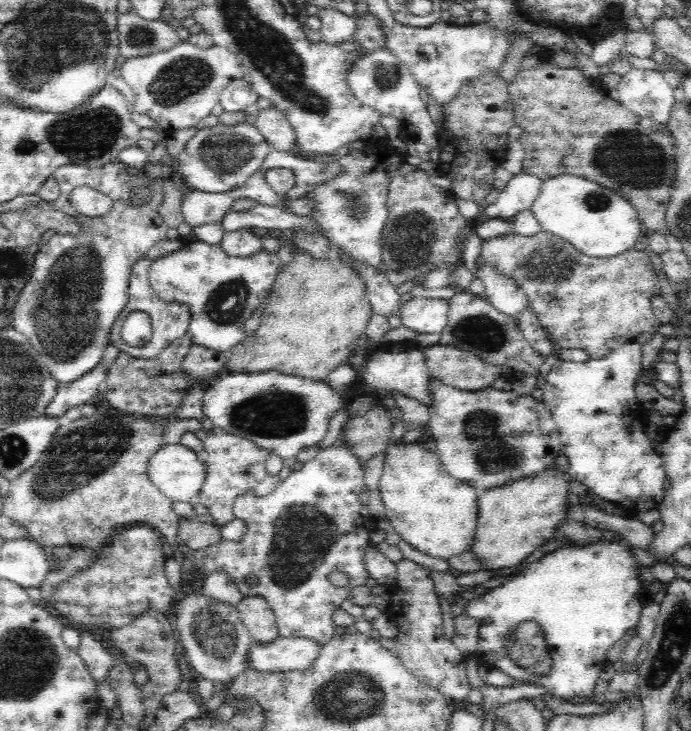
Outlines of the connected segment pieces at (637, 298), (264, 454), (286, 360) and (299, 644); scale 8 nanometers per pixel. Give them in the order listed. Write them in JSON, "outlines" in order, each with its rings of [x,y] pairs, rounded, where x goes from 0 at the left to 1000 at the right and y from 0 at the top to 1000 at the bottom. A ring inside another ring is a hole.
{"outlines":[[[[781,315],[770,323],[742,317],[735,323],[702,328],[687,361],[690,369],[700,363],[712,363],[721,376],[744,382],[744,387],[761,404],[767,425],[779,434],[781,446],[793,456],[799,468],[815,479],[839,476],[855,492],[876,490],[891,473],[916,465],[923,454],[946,456],[957,446],[944,421],[944,412],[955,406],[957,390],[933,343],[915,341],[891,350],[868,353],[851,350],[815,326],[790,316]]],[[[317,583],[307,584],[295,599],[292,629],[300,637],[300,650],[295,665],[287,679],[287,685],[300,695],[300,703],[307,706],[307,717],[318,724],[340,710],[337,703],[339,685],[346,679],[360,674],[370,662],[382,657],[385,648],[385,629],[391,617],[376,613],[365,602],[343,594],[333,594]]],[[[421,338],[424,352],[417,360],[407,361],[402,375],[395,386],[395,393],[391,405],[386,408],[384,421],[376,435],[376,449],[362,460],[356,461],[347,471],[343,471],[333,479],[333,490],[329,495],[330,503],[336,506],[336,510],[356,509],[356,510],[373,510],[382,509],[382,506],[402,506],[408,512],[421,512],[423,514],[436,514],[437,517],[453,517],[454,520],[463,520],[463,517],[472,517],[483,505],[489,505],[495,495],[508,487],[509,479],[515,476],[518,464],[527,460],[527,453],[535,435],[540,431],[537,423],[537,413],[531,406],[530,387],[524,383],[520,369],[511,367],[505,354],[495,350],[469,350],[469,353],[454,353],[444,346],[443,342],[434,342],[433,339]]],[[[404,871],[388,881],[368,878],[360,911],[382,919],[423,919],[447,915],[463,895],[466,880],[443,871]]]]}

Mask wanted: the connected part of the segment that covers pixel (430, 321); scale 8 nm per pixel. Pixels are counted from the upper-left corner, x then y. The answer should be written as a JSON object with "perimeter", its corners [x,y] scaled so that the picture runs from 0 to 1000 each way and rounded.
{"perimeter":[[[596,406],[580,419],[580,439],[606,457],[638,457],[648,443],[650,424],[645,409]]]}

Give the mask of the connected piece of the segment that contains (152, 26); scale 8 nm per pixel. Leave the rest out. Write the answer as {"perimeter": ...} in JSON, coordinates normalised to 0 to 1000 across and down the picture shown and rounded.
{"perimeter":[[[192,11],[169,25],[169,45],[172,74],[185,81],[240,71],[260,56],[255,34],[242,22],[208,27]]]}

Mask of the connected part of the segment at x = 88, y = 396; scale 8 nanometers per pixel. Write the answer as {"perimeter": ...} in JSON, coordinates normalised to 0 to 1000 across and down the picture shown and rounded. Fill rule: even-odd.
{"perimeter":[[[155,472],[145,497],[137,503],[122,509],[122,514],[116,514],[113,520],[96,523],[82,531],[82,538],[67,557],[65,566],[88,570],[100,558],[114,557],[140,544],[139,539],[145,525],[155,523],[156,508],[165,501],[174,483],[165,472]]]}

